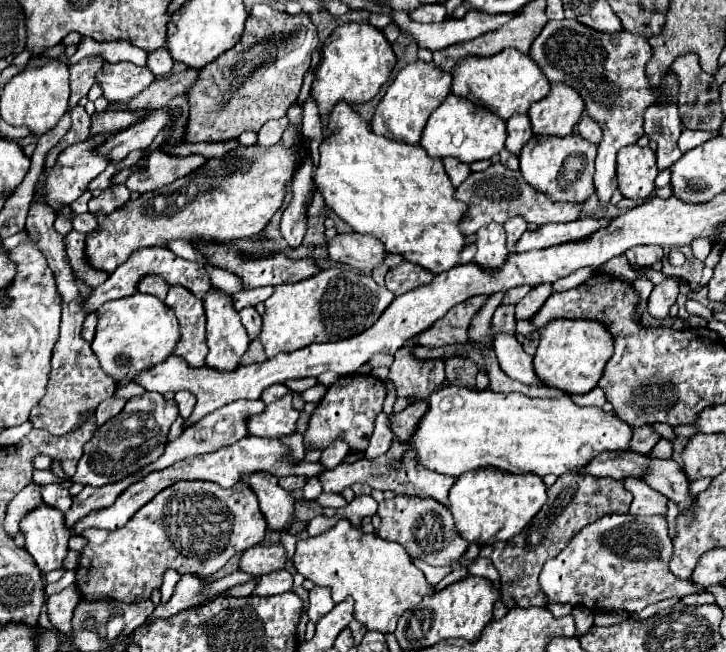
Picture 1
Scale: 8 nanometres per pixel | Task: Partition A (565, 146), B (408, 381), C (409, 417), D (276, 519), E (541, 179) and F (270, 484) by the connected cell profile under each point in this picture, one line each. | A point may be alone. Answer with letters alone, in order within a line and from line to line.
A E
B
C
D F

